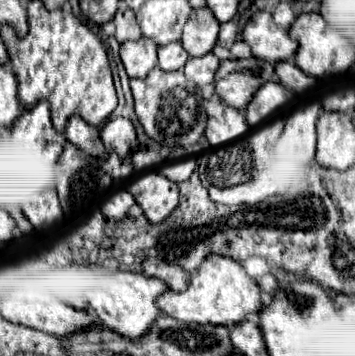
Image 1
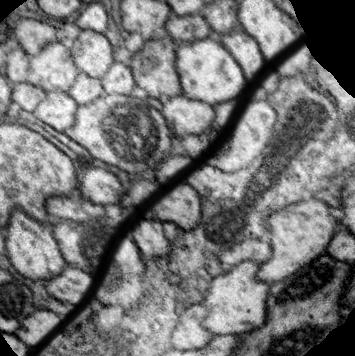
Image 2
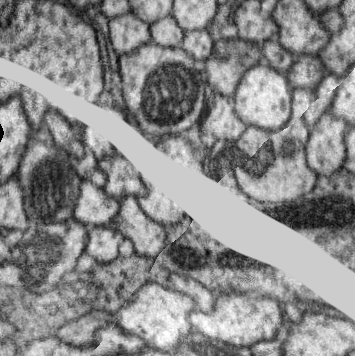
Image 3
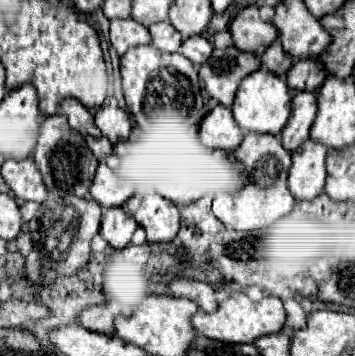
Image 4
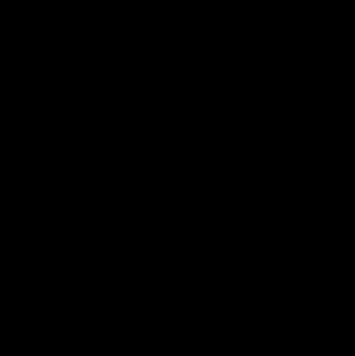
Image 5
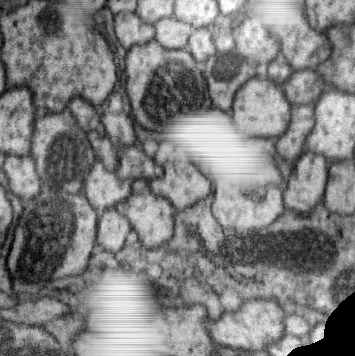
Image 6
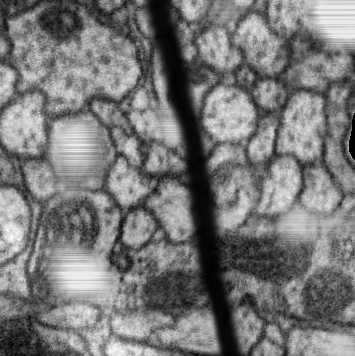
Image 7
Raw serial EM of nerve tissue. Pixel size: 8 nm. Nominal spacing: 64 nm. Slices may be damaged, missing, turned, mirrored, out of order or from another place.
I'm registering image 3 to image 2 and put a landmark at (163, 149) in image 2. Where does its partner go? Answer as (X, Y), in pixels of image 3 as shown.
(183, 126)

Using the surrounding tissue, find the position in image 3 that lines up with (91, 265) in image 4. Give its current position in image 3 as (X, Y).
(75, 284)

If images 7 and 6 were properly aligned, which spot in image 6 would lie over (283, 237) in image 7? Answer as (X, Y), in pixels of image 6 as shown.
(308, 235)

